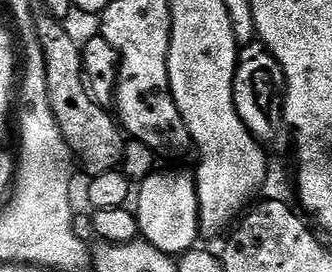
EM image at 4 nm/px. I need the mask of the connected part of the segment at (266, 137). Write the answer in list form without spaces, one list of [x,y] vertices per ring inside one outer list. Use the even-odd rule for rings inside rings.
[[[254,43],[244,46],[237,55],[237,70],[233,84],[233,102],[239,119],[260,141],[266,150],[281,155],[291,145],[291,130],[285,124],[285,72],[275,55],[265,45]]]

